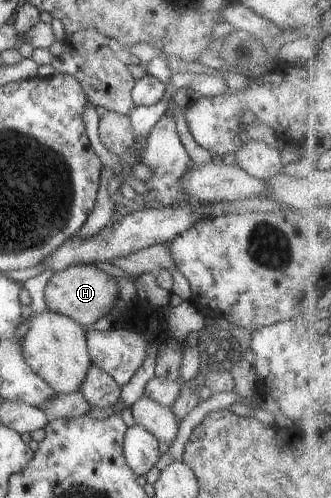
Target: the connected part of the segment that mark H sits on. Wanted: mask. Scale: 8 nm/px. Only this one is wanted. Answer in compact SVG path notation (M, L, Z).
M92 264L72 265L64 270L51 274L44 287L43 297L48 310L66 315L83 327L90 327L98 318L110 312L114 301L120 297L120 292L118 291L118 285L116 285L116 278L112 277L111 274L105 273Z

